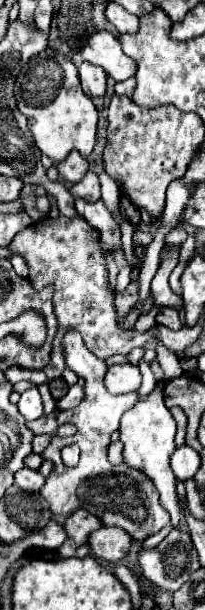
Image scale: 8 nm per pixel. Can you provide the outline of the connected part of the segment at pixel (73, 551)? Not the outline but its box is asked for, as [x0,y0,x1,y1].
[58,541,88,557]

